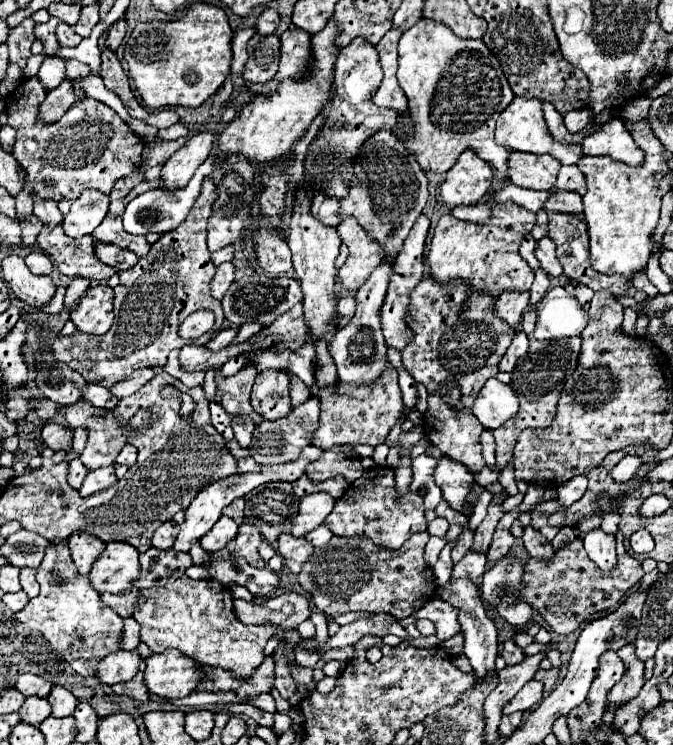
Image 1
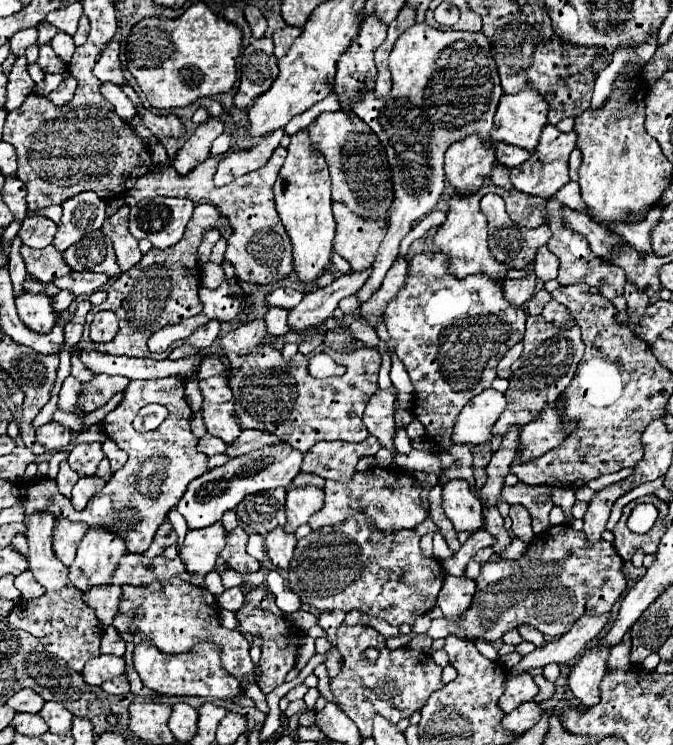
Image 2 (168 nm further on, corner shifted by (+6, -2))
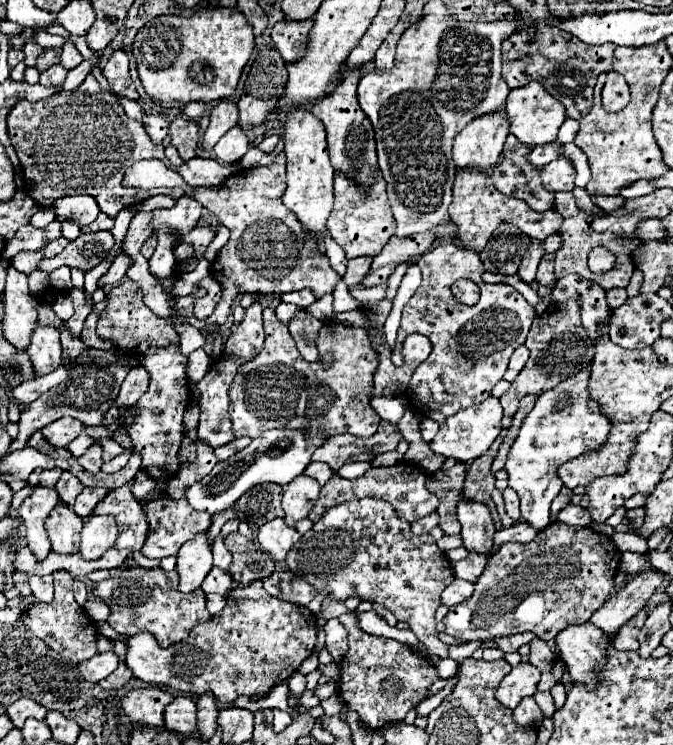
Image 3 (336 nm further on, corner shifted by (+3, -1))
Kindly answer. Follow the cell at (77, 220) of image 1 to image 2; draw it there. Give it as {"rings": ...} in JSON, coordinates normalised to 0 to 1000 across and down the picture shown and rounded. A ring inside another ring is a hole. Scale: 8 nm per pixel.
{"rings":[[[140,256],[119,259],[101,270],[95,270],[92,299],[86,302],[86,313],[77,329],[86,337],[101,334],[107,326],[119,323],[128,313],[137,313],[152,305],[158,291],[158,270],[152,270]]]}

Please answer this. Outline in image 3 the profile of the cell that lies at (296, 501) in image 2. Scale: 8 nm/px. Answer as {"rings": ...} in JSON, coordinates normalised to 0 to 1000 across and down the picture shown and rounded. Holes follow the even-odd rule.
{"rings":[[[459,639],[438,642],[435,647],[429,647],[429,652],[423,652],[421,685],[426,706],[438,706],[444,698],[456,695],[456,690],[465,685],[474,668],[474,658],[477,658],[474,647]]]}

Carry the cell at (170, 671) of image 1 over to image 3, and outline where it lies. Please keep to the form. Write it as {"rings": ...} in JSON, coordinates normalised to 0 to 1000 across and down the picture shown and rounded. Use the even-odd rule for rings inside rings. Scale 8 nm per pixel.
{"rings":[[[379,779],[370,787],[355,787],[340,795],[337,813],[331,816],[328,827],[316,827],[311,835],[290,840],[287,848],[266,864],[257,864],[251,870],[239,870],[227,851],[210,848],[204,854],[195,854],[189,862],[189,883],[186,891],[198,902],[201,910],[230,918],[230,921],[248,921],[263,929],[278,932],[305,932],[316,929],[325,942],[340,945],[355,934],[397,934],[406,921],[415,915],[423,915],[444,894],[447,889],[465,878],[471,862],[471,838],[465,840],[465,824],[450,813],[435,813],[432,808],[406,803],[400,795],[394,795],[391,781]]]}

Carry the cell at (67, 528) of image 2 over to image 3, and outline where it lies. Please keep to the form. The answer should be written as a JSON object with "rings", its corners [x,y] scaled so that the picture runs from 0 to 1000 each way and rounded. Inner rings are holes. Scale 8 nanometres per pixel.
{"rings":[[[88,674],[67,701],[67,711],[79,730],[79,741],[114,744],[120,709],[123,709],[123,698],[108,685],[103,685],[103,679]]]}

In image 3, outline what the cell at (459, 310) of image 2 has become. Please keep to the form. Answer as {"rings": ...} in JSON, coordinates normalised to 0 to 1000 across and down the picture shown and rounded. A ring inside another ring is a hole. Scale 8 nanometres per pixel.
{"rings":[[[652,328],[632,338],[620,357],[626,360],[629,379],[599,413],[584,489],[599,489],[596,467],[611,446],[640,456],[643,470],[614,499],[605,534],[623,556],[637,558],[655,572],[685,548],[706,545],[730,529],[733,518],[747,507],[762,470],[780,459],[795,427],[795,413],[756,381],[721,381],[715,376],[721,357],[703,336],[676,328]],[[682,373],[697,373],[715,387],[715,400],[706,411],[685,408],[673,397],[670,381]]]}

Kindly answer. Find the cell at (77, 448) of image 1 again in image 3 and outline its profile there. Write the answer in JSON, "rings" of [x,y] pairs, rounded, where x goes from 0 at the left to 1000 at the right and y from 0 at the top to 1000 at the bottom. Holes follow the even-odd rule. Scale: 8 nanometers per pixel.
{"rings":[[[204,491],[201,497],[195,497],[189,502],[189,507],[183,510],[177,532],[171,537],[174,548],[186,548],[186,545],[195,545],[198,540],[204,540],[210,534],[210,529],[215,529],[218,518],[221,518],[221,505],[215,502],[215,494]]]}

